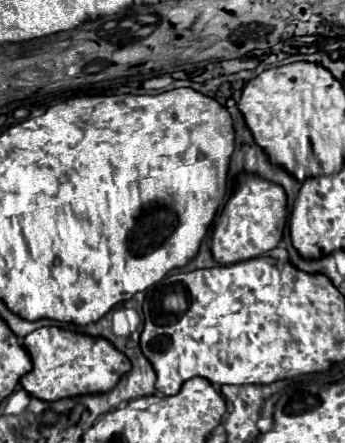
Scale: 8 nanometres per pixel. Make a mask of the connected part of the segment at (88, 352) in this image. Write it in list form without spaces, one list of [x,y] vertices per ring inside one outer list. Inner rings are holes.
[[[41,327],[23,339],[27,353],[31,355],[33,369],[21,377],[21,387],[43,401],[63,399],[69,395],[87,395],[93,391],[109,391],[125,371],[129,371],[129,359],[103,337],[81,335],[61,327]]]

